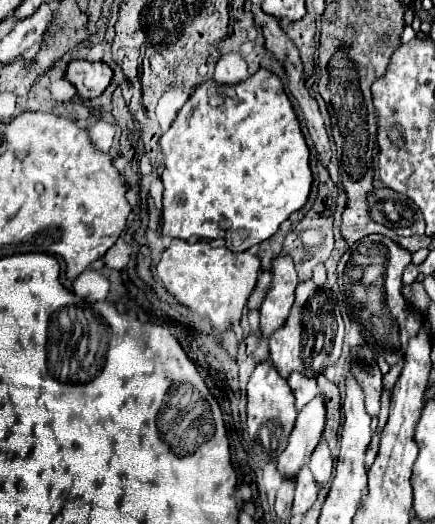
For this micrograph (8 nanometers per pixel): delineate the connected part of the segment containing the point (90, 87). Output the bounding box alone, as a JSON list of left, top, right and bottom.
[65,60,113,100]

